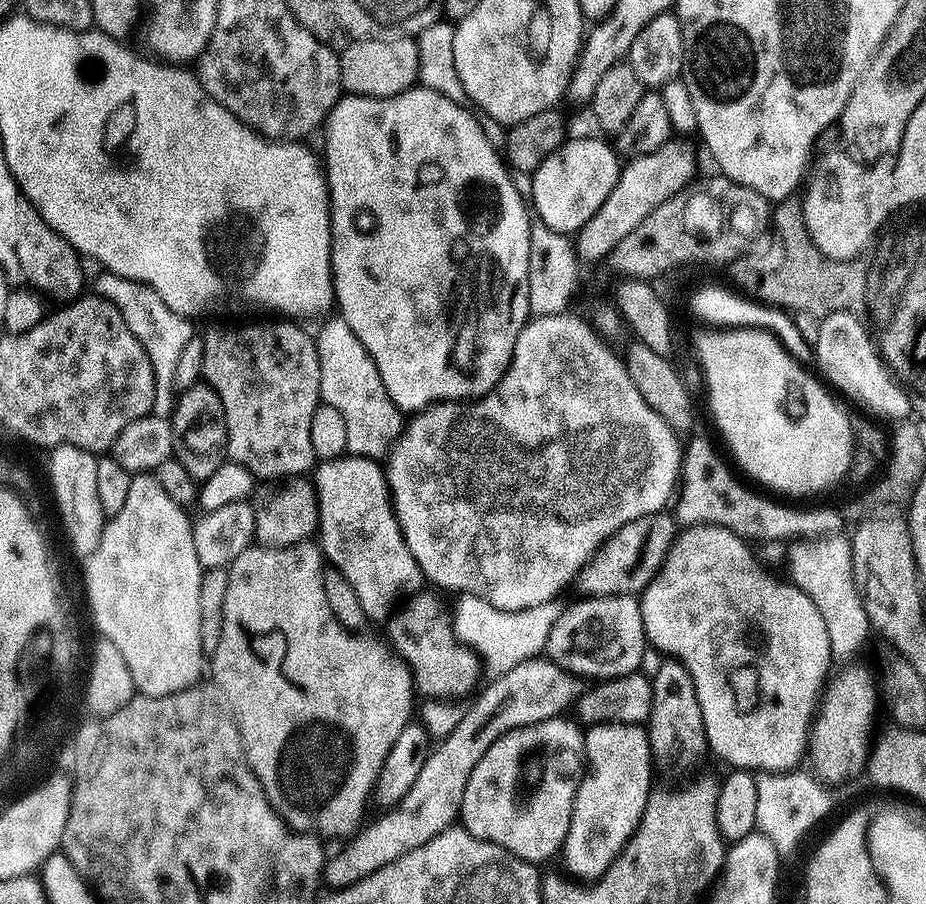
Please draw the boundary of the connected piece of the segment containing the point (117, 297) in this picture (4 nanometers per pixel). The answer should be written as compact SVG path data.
M107 270L99 274L101 276L96 280L95 295L108 300L116 307L118 314L122 314L134 338L142 342L150 358L150 366L154 366L154 406L151 415L171 417L174 407L174 369L186 342L190 342L190 338L194 335L193 321L170 310L170 306L166 306L166 302L162 302L162 298L158 298L158 294L150 286L137 280L122 278Z

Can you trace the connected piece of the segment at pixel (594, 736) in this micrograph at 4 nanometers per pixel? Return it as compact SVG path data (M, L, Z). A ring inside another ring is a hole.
M593 724L584 732L586 771L574 798L570 830L562 849L563 871L581 881L599 880L628 844L646 810L652 784L652 751L647 727L638 724Z

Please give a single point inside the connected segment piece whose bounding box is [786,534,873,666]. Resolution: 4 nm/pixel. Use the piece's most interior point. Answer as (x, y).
(822, 568)

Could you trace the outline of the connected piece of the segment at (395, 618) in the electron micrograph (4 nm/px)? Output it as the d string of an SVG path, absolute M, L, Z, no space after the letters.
M421 590L407 597L386 621L387 643L412 671L412 683L421 697L429 700L456 700L482 680L480 657L461 644L452 629L449 609L435 596L435 591Z

